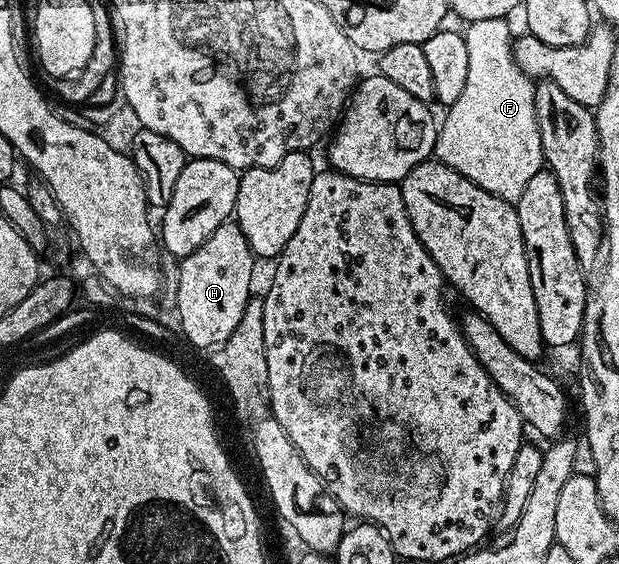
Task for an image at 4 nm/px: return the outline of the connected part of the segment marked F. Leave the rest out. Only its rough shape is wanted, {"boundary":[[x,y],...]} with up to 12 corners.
{"boundary":[[511,24],[465,28],[433,158],[505,203],[543,170]]}

